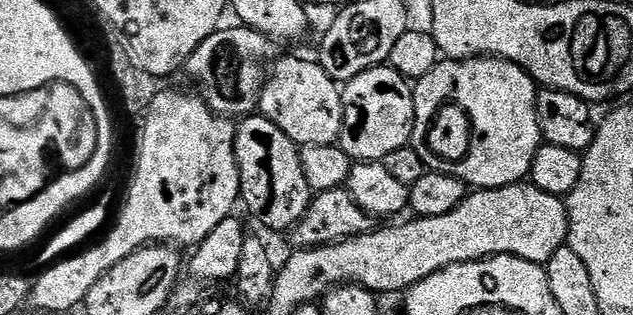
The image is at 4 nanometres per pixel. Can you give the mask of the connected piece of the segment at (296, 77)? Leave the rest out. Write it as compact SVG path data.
M282 58L269 71L260 99L261 117L272 120L299 148L308 144L335 144L342 137L342 90L314 60Z

